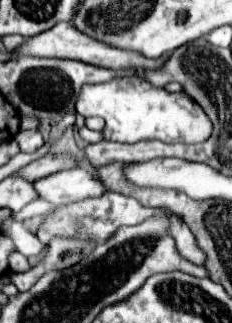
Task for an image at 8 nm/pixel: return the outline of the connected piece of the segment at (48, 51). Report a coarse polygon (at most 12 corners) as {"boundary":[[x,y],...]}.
{"boundary":[[71,22],[27,38],[19,56],[71,58],[105,68],[159,68],[161,60],[89,40]]}

